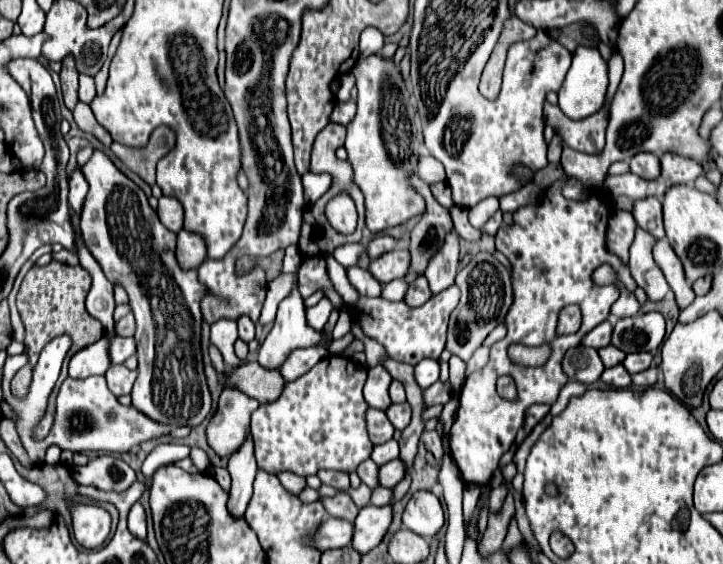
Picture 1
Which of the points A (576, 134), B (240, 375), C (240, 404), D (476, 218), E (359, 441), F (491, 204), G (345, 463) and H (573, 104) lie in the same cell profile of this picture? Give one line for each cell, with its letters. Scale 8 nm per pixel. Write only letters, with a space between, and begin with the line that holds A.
A
B
C
D F
E G
H

